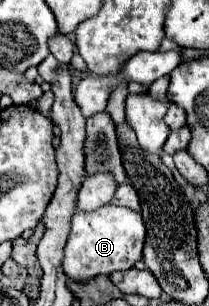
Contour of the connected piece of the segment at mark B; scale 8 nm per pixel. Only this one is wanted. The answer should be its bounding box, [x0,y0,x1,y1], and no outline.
[63,205,145,281]

